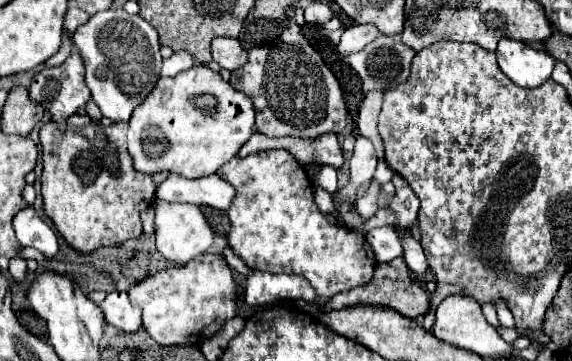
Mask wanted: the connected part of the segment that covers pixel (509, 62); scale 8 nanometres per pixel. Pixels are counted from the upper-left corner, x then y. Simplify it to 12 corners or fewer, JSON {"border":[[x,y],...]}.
{"border":[[512,38],[498,42],[500,70],[522,88],[540,86],[556,64]]}

